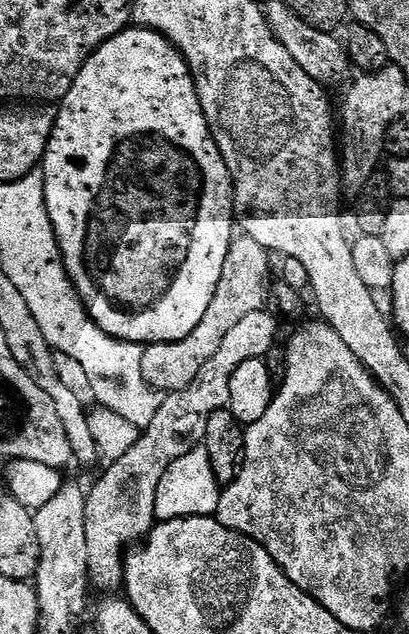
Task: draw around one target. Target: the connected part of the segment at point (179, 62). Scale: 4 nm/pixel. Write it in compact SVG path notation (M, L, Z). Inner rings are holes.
M136 25L111 37L83 65L75 85L57 107L57 120L53 136L45 150L45 204L51 217L53 232L61 246L61 259L75 285L79 297L85 302L89 315L107 333L128 343L174 343L183 341L203 321L207 309L215 297L219 277L223 277L223 261L227 261L227 249L235 238L235 212L233 210L233 178L219 153L219 145L209 132L203 105L199 105L197 86L181 52L158 31L148 31Z

